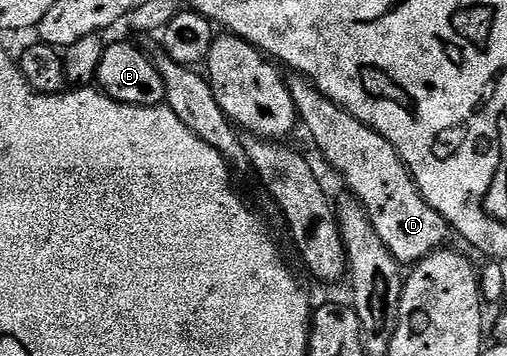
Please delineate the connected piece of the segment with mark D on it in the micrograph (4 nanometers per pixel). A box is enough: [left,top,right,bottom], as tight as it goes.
[287,73,451,264]

